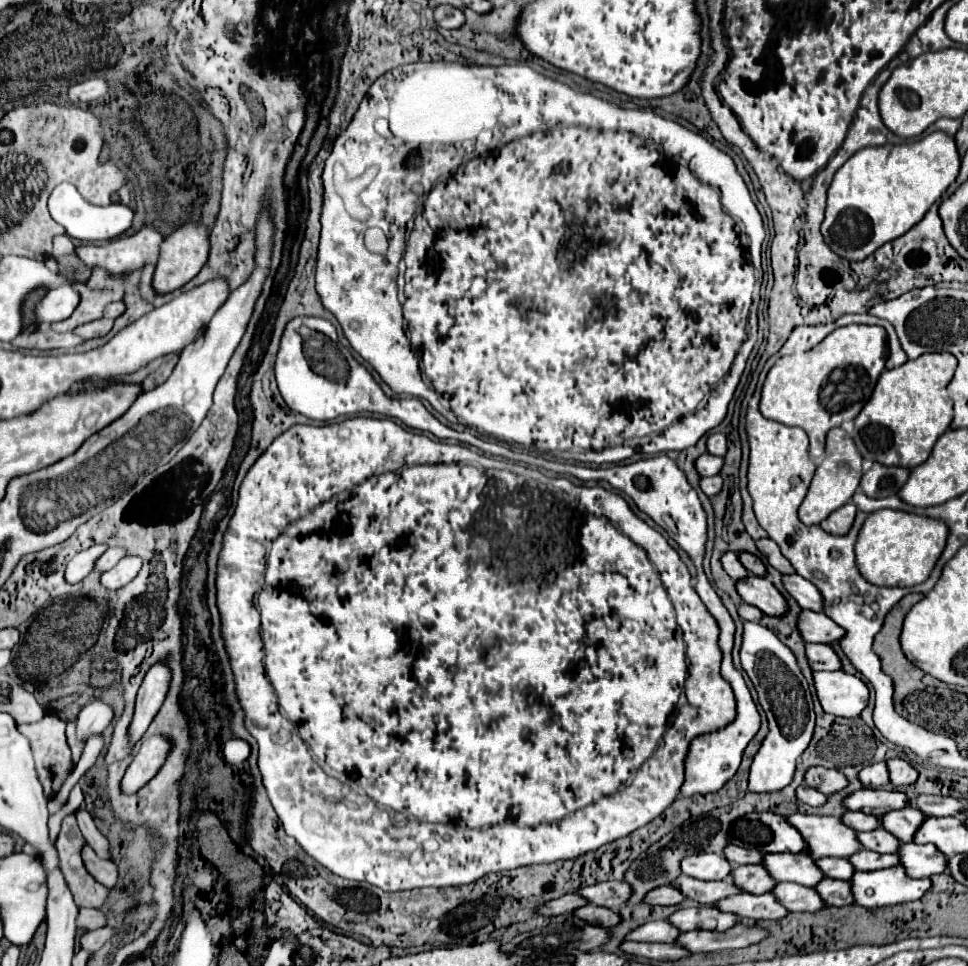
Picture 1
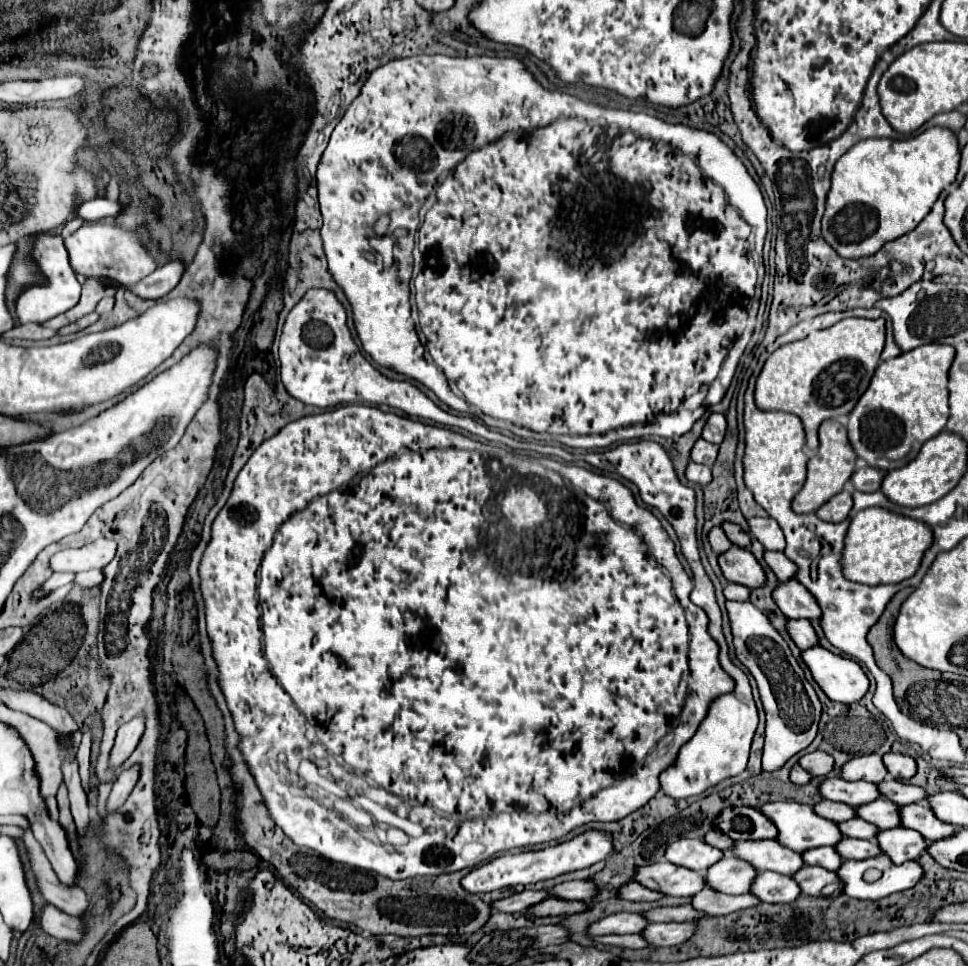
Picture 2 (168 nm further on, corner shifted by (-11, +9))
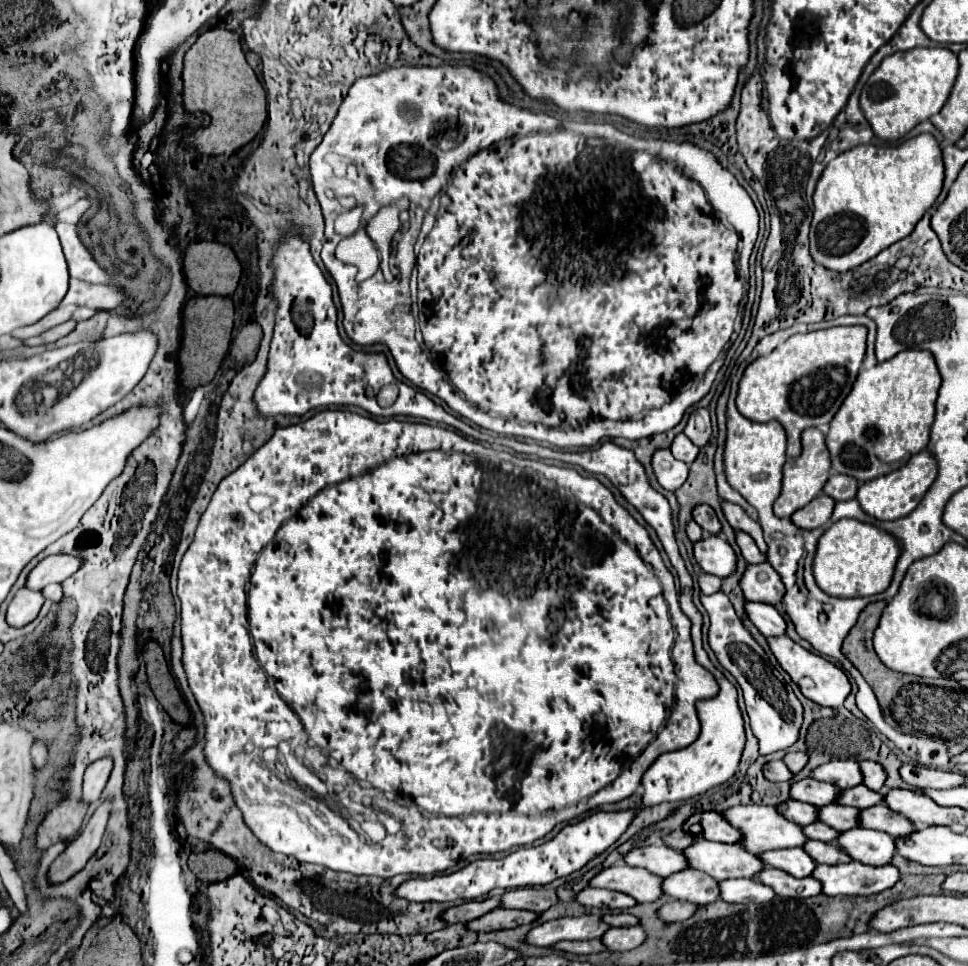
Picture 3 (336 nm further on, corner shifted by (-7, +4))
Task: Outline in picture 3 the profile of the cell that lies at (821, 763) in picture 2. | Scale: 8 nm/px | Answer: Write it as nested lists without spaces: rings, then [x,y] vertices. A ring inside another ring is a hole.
[[[788,752],[782,760],[784,760],[784,764],[796,774],[796,772],[800,772],[800,770],[806,766],[808,754],[806,754],[806,752]]]

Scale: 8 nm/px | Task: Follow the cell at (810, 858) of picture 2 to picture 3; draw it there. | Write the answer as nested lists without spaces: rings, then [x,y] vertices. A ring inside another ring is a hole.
[[[788,848],[788,850],[774,850],[774,852],[762,852],[758,854],[760,862],[764,866],[774,866],[774,868],[784,868],[792,876],[810,876],[812,870],[816,868],[816,862],[804,854],[802,848]]]

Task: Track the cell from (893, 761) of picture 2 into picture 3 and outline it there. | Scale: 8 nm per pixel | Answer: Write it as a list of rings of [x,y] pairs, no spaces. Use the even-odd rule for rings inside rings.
[[[860,760],[858,764],[860,764],[860,772],[862,772],[862,784],[880,792],[884,786],[884,780],[886,780],[882,766],[876,762],[870,762],[870,760]]]

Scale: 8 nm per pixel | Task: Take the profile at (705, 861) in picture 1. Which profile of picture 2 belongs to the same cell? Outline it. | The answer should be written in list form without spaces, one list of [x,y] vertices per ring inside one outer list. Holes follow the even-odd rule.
[[[682,839],[672,843],[666,849],[666,859],[670,863],[694,869],[694,871],[708,871],[710,865],[718,863],[718,859],[722,859],[724,853],[712,845],[708,845],[706,841],[700,839]]]

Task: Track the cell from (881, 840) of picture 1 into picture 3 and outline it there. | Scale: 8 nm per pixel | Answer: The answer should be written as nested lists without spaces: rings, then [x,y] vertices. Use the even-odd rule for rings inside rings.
[[[812,822],[812,824],[804,826],[802,832],[806,832],[808,838],[812,838],[812,840],[822,840],[822,842],[832,842],[838,836],[838,830],[826,826],[822,822]]]

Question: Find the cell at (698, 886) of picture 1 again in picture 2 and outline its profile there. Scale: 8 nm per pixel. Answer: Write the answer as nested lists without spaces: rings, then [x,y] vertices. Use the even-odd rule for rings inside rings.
[[[670,861],[640,867],[636,873],[636,881],[648,889],[674,897],[692,897],[706,887],[704,873],[696,873]]]

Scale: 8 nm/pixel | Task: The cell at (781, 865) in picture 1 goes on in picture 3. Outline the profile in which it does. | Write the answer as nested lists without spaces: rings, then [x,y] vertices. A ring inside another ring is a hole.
[[[696,840],[690,848],[682,850],[690,868],[706,872],[714,880],[726,878],[752,878],[764,868],[764,864],[738,844],[718,844],[708,840]]]

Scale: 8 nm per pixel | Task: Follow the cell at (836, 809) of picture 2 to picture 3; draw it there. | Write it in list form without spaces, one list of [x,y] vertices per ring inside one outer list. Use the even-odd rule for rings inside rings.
[[[786,800],[782,804],[776,806],[776,810],[790,822],[798,824],[798,826],[806,826],[806,824],[812,824],[816,822],[816,808],[814,806],[808,806],[804,802],[796,802],[796,800]]]

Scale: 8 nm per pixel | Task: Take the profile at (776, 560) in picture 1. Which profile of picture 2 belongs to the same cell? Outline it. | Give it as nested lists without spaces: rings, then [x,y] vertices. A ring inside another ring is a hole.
[[[754,517],[754,519],[748,519],[748,525],[750,525],[750,535],[754,535],[768,551],[772,551],[772,549],[784,551],[786,549],[784,533],[772,517],[766,517],[766,519]]]

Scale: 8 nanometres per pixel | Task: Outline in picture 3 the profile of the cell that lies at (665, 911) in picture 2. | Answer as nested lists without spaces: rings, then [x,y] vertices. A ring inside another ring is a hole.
[[[604,914],[602,920],[610,926],[636,926],[638,920],[632,914]]]

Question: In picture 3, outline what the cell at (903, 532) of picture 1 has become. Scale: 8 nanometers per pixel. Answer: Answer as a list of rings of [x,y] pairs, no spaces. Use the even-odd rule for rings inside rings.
[[[852,518],[838,520],[818,538],[818,548],[812,564],[814,580],[822,592],[838,598],[858,598],[884,592],[892,580],[894,564],[898,560],[900,546],[894,536],[884,530],[864,524]]]

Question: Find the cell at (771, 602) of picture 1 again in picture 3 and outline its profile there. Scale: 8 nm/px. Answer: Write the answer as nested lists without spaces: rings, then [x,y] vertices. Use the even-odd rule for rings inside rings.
[[[704,536],[702,540],[694,542],[694,558],[700,568],[708,574],[726,578],[736,568],[736,554],[720,536]]]

